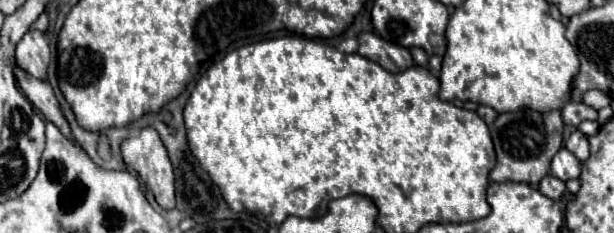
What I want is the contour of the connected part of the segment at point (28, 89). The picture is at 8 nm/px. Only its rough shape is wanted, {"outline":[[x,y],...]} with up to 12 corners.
{"outline":[[16,69],[18,85],[32,105],[66,139],[70,125],[48,81],[28,79]]}

